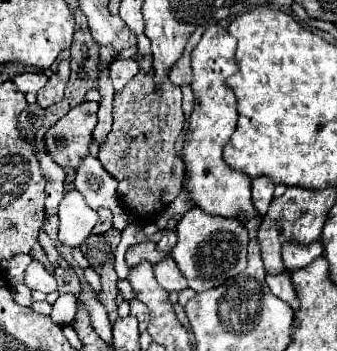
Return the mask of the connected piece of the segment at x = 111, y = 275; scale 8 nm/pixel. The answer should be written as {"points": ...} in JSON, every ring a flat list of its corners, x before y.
{"points":[[110,229,108,233,102,233,102,235,90,235,86,239,86,243,82,245,82,253,90,261,90,267,102,279,100,301,108,311,110,323,114,323,118,319,116,301,114,301,118,295,118,289,116,289,118,275,114,271,114,251,116,251,118,243,120,243,120,231]]}

